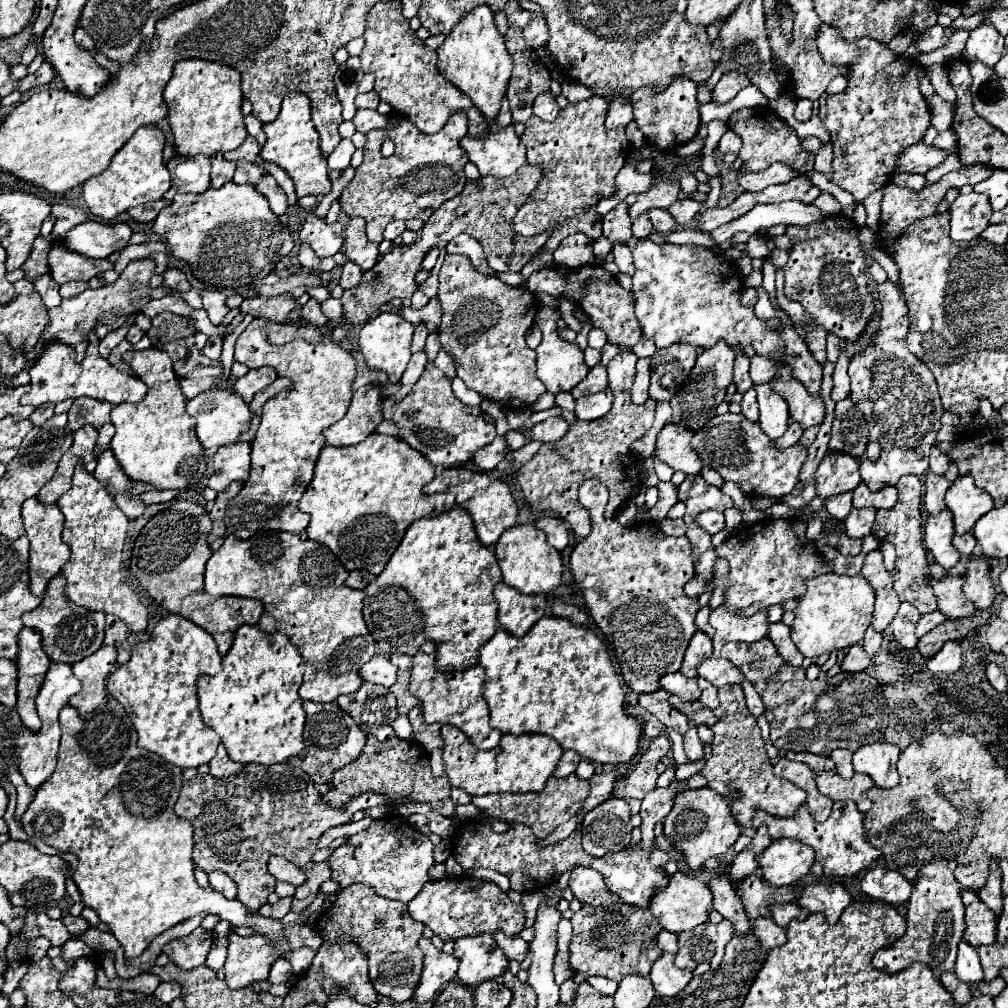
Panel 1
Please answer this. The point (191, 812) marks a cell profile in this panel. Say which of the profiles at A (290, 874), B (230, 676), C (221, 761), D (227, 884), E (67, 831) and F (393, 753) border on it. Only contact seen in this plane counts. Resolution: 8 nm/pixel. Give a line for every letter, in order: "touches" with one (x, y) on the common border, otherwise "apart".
A: touches (281, 856)
B: touches (265, 765)
C: touches (225, 777)
D: touches (229, 878)
E: touches (188, 821)
F: touches (362, 793)

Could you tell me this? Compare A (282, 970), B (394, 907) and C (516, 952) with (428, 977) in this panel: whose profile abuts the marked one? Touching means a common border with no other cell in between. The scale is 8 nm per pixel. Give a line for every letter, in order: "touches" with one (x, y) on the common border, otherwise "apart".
A: apart
B: touches (422, 965)
C: apart

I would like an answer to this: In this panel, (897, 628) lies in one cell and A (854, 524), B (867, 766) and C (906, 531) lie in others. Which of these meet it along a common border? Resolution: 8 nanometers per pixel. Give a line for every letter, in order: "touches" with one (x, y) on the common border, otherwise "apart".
A: apart
B: apart
C: touches (913, 605)

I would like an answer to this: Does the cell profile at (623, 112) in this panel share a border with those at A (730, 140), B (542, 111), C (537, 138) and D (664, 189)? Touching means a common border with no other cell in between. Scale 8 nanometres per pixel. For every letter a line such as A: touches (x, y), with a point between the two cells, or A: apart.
A: apart
B: apart
C: touches (605, 117)
D: apart

